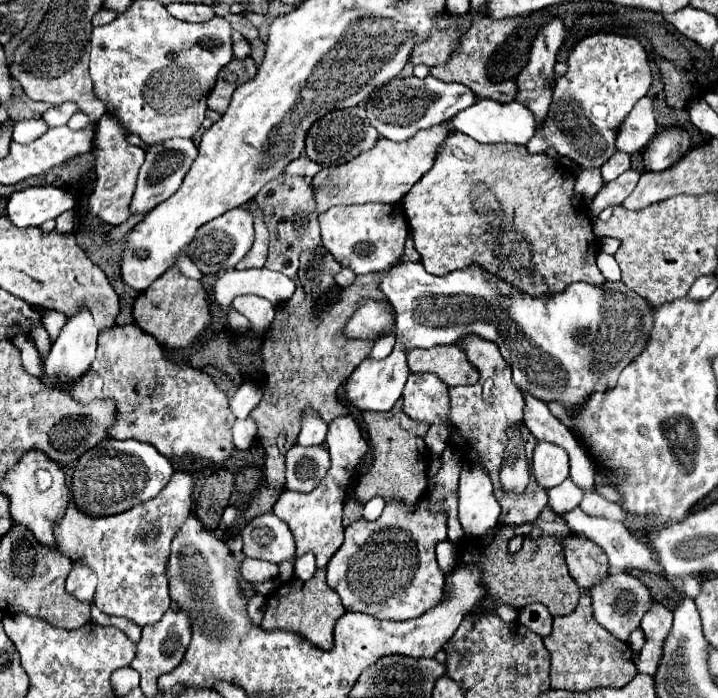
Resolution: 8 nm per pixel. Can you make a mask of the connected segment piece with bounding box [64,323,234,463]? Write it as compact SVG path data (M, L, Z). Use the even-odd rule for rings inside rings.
M136 323L132 325L116 325L116 327L108 327L108 329L102 329L100 335L98 335L98 349L96 349L96 359L92 363L92 367L86 371L86 375L82 375L80 379L76 381L66 381L64 383L64 391L68 395L72 395L78 403L88 403L88 401L96 401L96 399L112 399L116 403L116 417L114 417L114 425L108 429L108 439L138 439L138 441L144 441L144 443L150 443L154 445L162 455L166 457L184 457L184 455L196 455L196 457L204 457L204 459L210 459L214 463L224 463L232 457L232 451L234 451L234 443L232 443L232 425L234 425L234 417L230 415L228 411L228 397L224 391L220 391L216 387L216 383L212 381L212 377L204 371L198 371L186 363L176 363L172 359L168 359L164 355L164 349L162 345L152 337L148 335L146 331L142 331Z

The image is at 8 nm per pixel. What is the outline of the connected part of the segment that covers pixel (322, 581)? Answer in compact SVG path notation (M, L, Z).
M316 571L316 575L310 581L290 579L288 583L280 585L276 591L272 591L266 597L266 613L260 623L262 629L274 631L292 631L310 641L314 647L330 651L334 647L334 625L336 621L346 613L338 593L326 585L326 571Z

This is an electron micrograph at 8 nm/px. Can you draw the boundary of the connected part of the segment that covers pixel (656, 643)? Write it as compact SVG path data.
M652 601L650 611L642 617L640 629L644 631L644 639L646 643L640 651L640 657L636 661L639 673L646 675L656 675L654 669L654 657L660 657L662 645L672 629L672 611L666 609L664 605Z

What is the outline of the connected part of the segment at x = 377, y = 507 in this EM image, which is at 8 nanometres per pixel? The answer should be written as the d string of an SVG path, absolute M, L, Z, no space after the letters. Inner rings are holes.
M374 497L374 499L370 499L366 505L364 505L364 519L368 519L368 521L376 521L378 517L380 517L380 513L382 513L382 509L384 509L384 499L380 499L380 497Z

